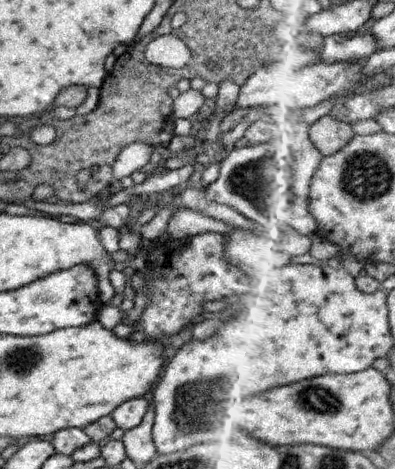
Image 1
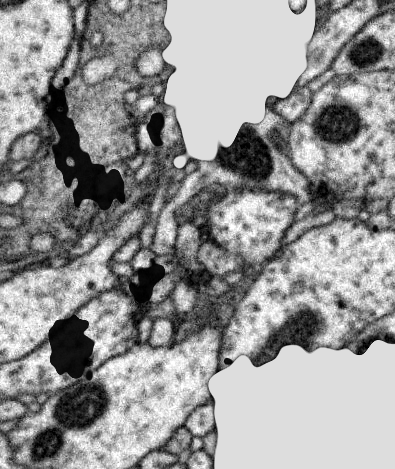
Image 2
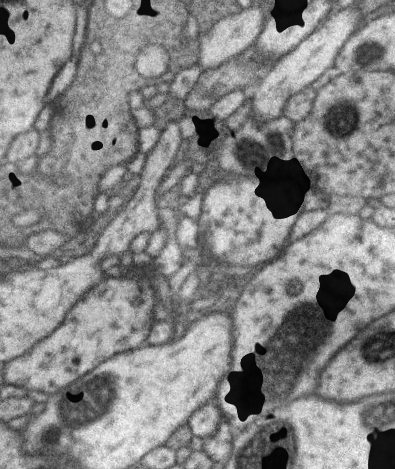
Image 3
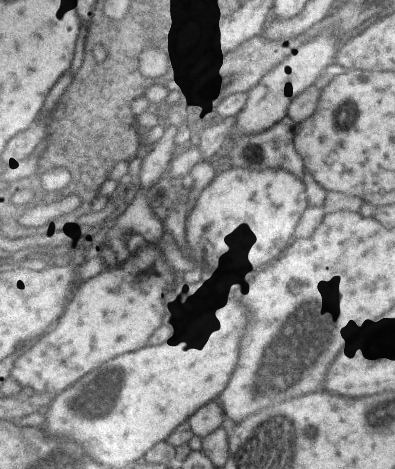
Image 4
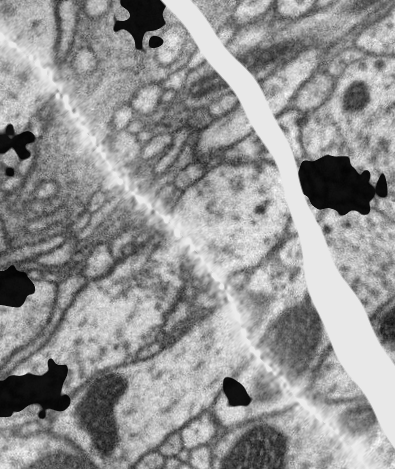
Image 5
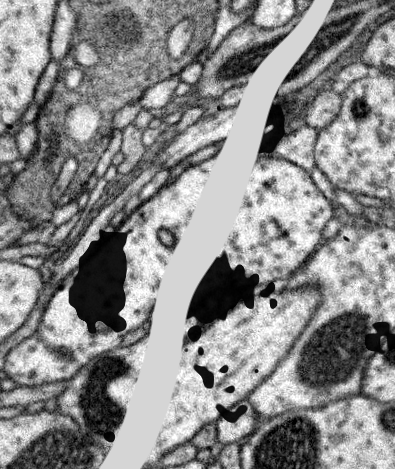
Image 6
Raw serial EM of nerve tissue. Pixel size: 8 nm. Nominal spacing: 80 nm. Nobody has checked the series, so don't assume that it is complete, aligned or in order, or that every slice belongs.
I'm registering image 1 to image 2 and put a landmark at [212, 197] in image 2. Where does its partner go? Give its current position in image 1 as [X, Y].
[223, 212]

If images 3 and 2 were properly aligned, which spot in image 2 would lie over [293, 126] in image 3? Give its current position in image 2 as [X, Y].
[293, 126]

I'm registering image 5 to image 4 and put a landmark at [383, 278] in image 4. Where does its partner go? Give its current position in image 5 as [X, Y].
[394, 264]

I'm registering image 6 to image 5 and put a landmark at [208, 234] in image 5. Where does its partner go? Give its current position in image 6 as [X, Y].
[238, 239]

